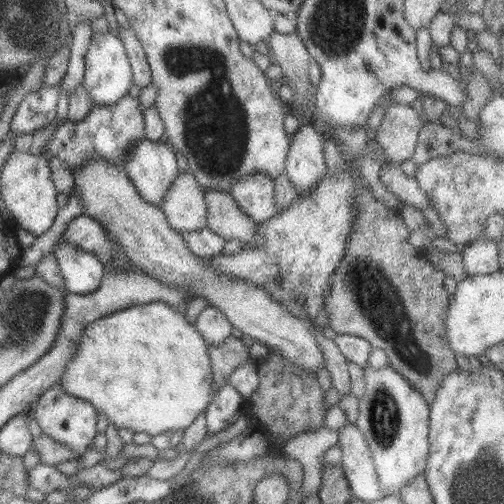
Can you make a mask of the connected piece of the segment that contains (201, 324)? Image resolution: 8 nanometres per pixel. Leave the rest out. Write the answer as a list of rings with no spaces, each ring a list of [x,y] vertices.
[[[206,306],[201,310],[193,325],[208,345],[219,344],[231,336],[232,326],[229,324],[229,320],[213,307]]]

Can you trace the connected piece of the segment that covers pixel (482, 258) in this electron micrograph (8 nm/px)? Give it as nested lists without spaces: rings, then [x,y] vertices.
[[[475,238],[464,245],[462,256],[463,269],[466,277],[487,275],[499,270],[497,260],[497,246],[493,240]]]

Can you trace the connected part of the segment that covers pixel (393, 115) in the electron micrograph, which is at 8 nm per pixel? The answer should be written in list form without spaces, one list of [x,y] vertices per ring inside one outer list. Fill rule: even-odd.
[[[394,102],[384,110],[383,119],[375,130],[374,140],[382,149],[382,156],[384,156],[387,163],[395,162],[399,164],[411,156],[417,142],[419,130],[424,126],[418,115],[415,106],[409,107],[409,105]]]

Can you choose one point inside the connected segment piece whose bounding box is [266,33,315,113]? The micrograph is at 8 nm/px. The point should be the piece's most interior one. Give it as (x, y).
(285, 50)

